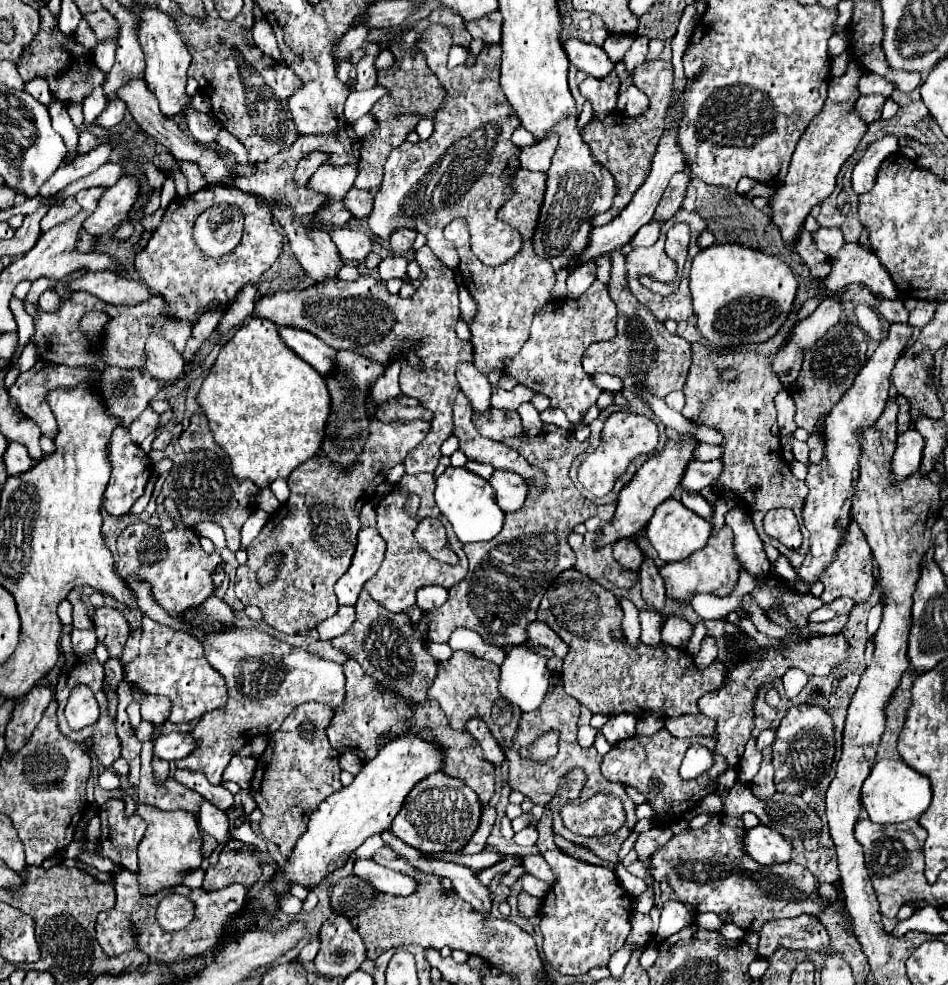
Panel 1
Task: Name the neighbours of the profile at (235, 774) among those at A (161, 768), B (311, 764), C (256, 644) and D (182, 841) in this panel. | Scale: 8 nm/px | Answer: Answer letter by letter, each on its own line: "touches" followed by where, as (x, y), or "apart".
A: apart
B: touches (252, 775)
C: touches (226, 766)
D: apart

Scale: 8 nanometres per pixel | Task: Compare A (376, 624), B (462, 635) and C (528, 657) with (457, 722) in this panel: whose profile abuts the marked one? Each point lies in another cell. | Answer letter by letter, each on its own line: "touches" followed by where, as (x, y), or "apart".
A: touches (432, 681)
B: touches (477, 656)
C: touches (499, 691)

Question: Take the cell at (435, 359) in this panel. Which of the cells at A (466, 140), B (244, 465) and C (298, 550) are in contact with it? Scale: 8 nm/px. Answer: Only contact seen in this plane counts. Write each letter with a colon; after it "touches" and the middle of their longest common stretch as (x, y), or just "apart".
A: touches (438, 258)
B: touches (267, 319)
C: touches (419, 442)

